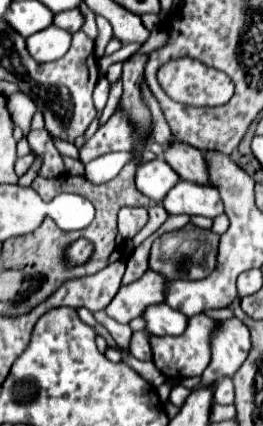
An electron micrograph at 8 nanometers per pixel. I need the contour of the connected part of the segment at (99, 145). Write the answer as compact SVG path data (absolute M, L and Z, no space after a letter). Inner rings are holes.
M116 109L116 113L108 119L106 125L102 125L80 149L80 161L86 165L92 159L112 153L112 151L132 151L136 145L138 133L128 125L128 119Z

